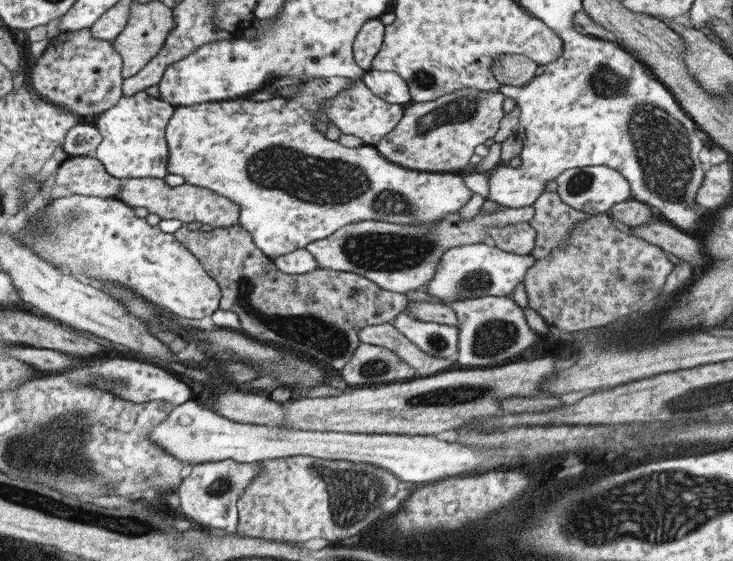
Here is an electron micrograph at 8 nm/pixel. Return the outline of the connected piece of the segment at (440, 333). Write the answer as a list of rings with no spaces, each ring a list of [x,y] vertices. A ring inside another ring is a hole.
[[[403,311],[394,318],[392,326],[421,352],[435,358],[449,358],[457,353],[457,327],[415,320]]]

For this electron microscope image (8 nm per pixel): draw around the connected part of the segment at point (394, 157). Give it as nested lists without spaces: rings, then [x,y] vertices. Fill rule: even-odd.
[[[460,88],[429,102],[411,102],[399,122],[373,147],[385,160],[409,170],[449,173],[467,168],[475,146],[497,132],[504,115],[501,110],[504,97],[498,90]]]

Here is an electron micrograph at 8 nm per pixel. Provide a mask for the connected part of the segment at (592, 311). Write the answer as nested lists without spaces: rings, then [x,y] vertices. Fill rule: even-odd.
[[[607,214],[588,215],[570,230],[568,238],[549,256],[534,259],[527,269],[522,280],[526,306],[541,316],[554,332],[572,333],[605,328],[625,317],[648,311],[656,302],[672,267],[663,250],[621,229],[611,222]]]

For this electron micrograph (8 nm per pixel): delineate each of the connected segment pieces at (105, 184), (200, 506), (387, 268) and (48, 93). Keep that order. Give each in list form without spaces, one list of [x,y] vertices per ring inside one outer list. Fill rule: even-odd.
[[[87,155],[63,161],[56,169],[54,182],[65,186],[72,195],[110,199],[118,196],[122,185],[122,179],[107,174],[101,162]]]
[[[227,459],[192,465],[189,475],[182,479],[176,489],[180,500],[178,512],[188,520],[193,520],[195,524],[206,528],[222,528],[227,533],[235,533],[238,519],[236,500],[259,471],[260,461],[239,464]]]
[[[499,205],[496,211],[477,213],[469,220],[461,219],[459,213],[445,213],[432,225],[400,225],[390,222],[354,222],[338,228],[333,234],[313,241],[304,249],[322,269],[348,272],[368,278],[383,290],[406,294],[409,290],[422,288],[433,278],[441,255],[454,246],[477,244],[490,240],[488,228],[528,222],[533,218],[532,205],[509,208]]]
[[[89,29],[60,32],[51,37],[35,65],[27,71],[29,86],[45,101],[69,114],[99,115],[121,97],[122,60],[110,41],[90,35]]]

